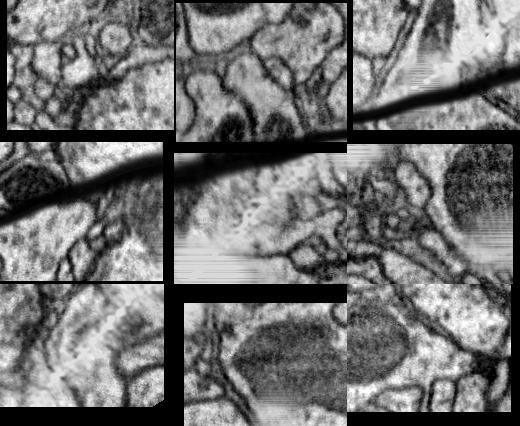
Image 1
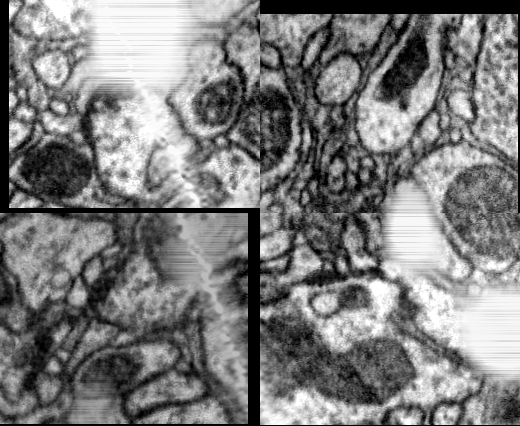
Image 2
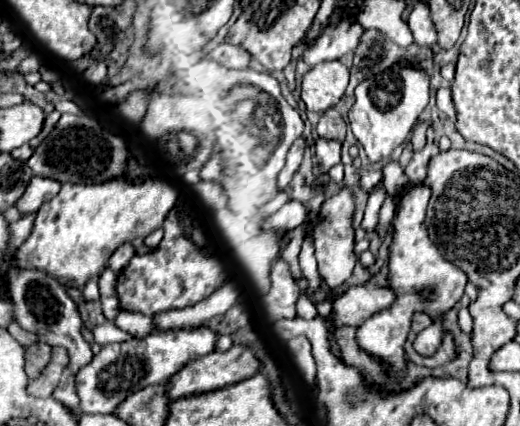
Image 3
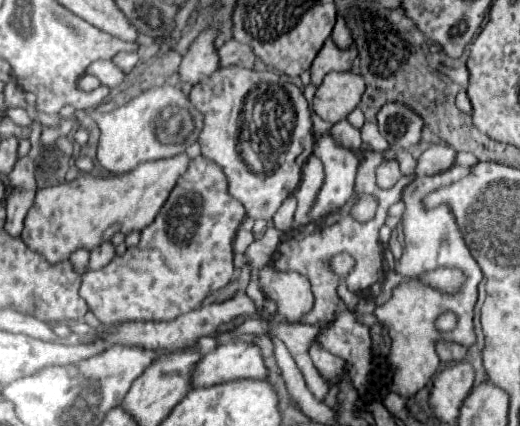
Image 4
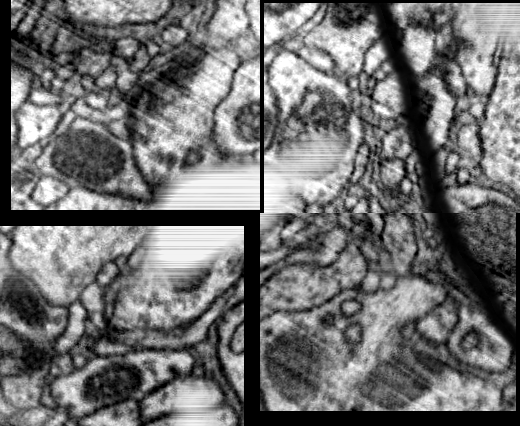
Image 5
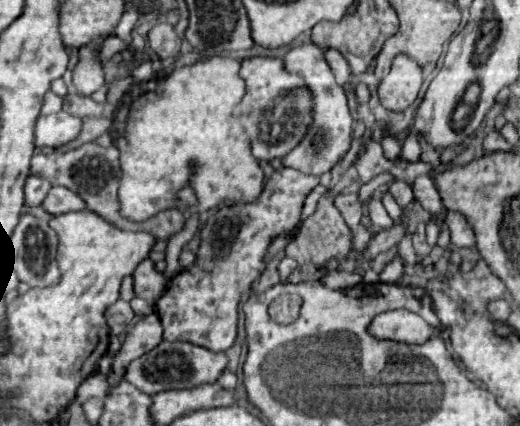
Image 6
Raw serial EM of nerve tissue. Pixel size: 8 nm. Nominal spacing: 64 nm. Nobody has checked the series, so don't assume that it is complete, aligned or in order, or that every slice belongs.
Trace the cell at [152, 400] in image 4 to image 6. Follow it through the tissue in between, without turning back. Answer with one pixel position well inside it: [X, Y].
[126, 419]

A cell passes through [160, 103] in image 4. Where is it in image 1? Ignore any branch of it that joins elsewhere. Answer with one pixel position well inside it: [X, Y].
[220, 121]

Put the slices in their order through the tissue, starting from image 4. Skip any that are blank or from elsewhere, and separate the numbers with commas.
4, 3, 5, 2, 1, 6

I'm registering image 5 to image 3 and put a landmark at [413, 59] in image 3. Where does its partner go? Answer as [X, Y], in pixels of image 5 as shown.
[437, 96]

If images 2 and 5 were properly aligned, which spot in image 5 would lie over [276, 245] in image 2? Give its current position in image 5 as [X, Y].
[315, 243]

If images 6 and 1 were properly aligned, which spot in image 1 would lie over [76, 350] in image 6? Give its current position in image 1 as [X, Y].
[17, 320]

